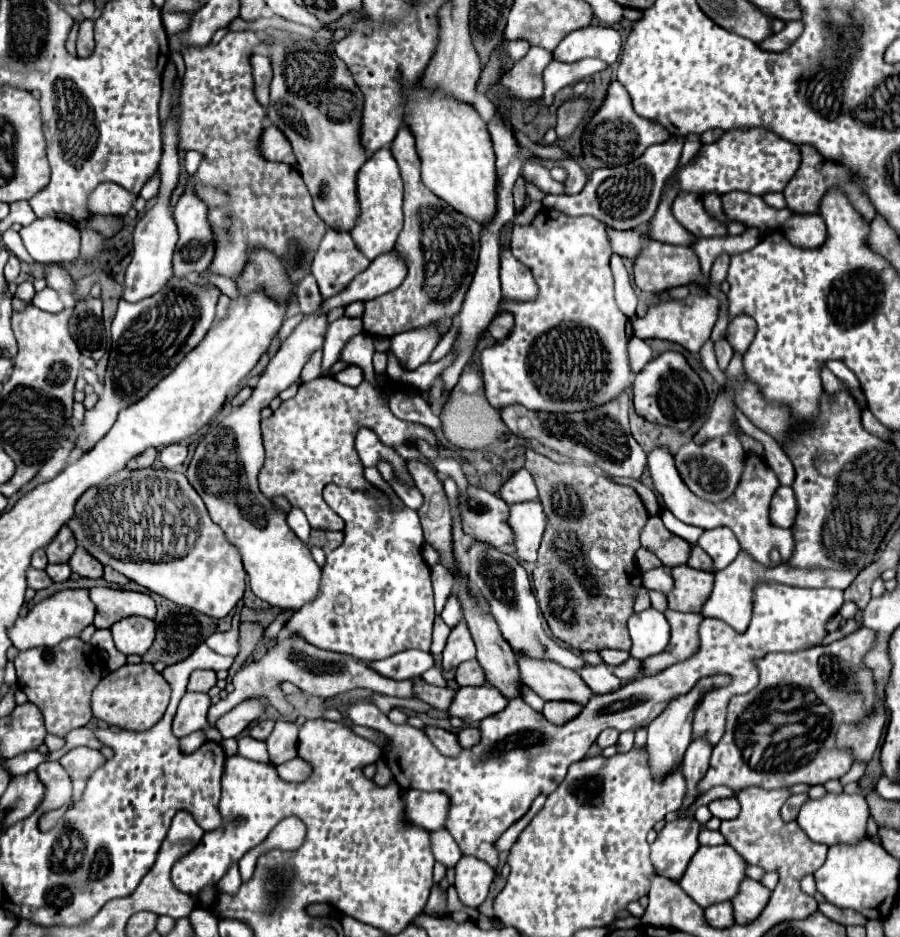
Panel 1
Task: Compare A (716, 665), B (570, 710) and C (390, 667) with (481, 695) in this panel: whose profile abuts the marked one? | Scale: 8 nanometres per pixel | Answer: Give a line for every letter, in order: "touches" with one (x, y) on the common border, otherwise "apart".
A: touches (493, 713)
B: apart
C: apart

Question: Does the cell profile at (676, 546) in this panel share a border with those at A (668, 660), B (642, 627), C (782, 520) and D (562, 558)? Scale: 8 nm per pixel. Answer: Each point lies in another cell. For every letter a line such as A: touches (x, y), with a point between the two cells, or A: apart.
A: apart
B: apart
C: apart
D: touches (642, 530)

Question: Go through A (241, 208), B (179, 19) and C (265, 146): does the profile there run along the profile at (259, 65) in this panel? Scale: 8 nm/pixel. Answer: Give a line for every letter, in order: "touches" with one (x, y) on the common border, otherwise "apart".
A: touches (253, 82)
B: apart
C: apart

